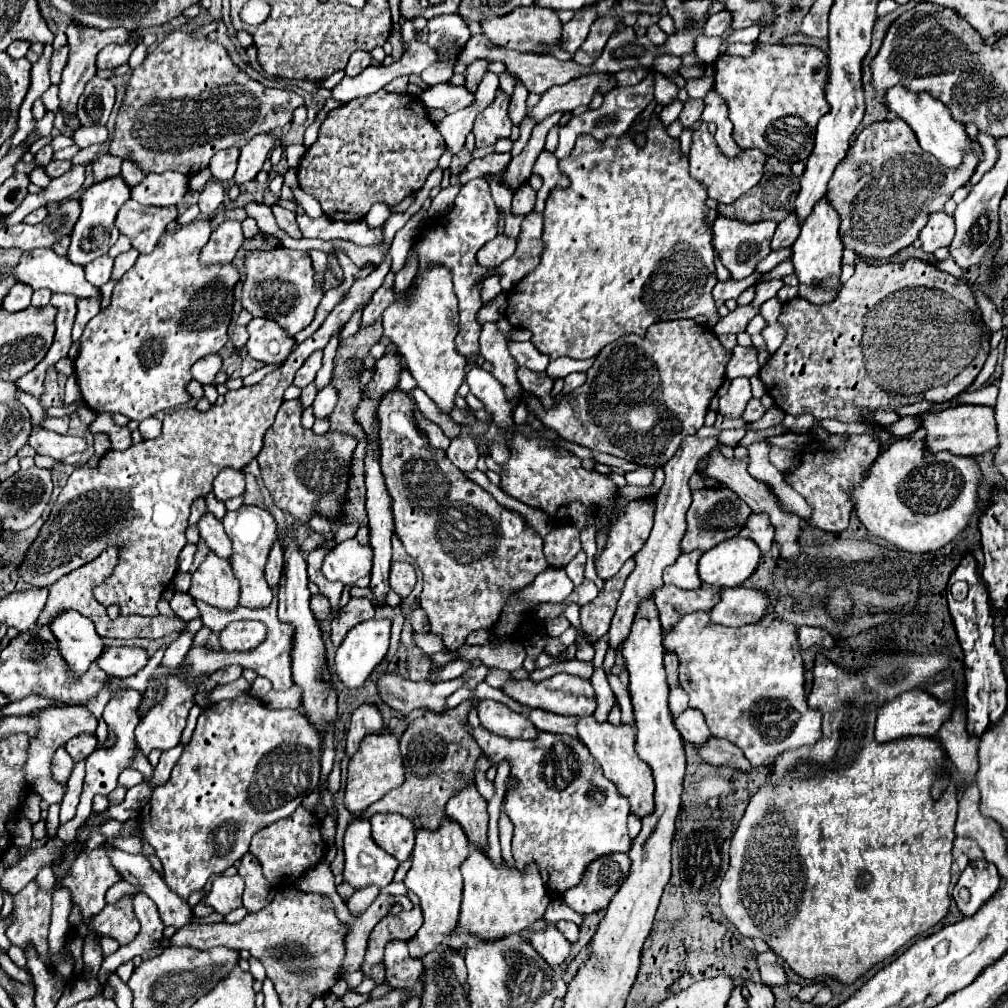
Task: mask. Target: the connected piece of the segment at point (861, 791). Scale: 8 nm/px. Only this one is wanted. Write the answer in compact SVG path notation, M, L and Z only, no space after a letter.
M877 652L867 658L867 668L861 672L849 672L835 662L827 660L823 654L817 654L815 660L815 680L809 694L809 706L823 712L823 736L813 746L803 746L797 750L789 750L779 756L779 760L773 766L771 776L761 786L761 790L751 798L745 816L741 818L737 832L731 840L731 862L729 872L725 874L719 892L721 892L721 910L725 916L729 916L729 922L737 926L737 930L747 936L759 936L763 938L769 948L783 958L785 966L791 968L797 976L805 980L815 980L819 976L829 976L841 984L853 984L859 976L863 976L869 968L879 964L881 960L895 954L903 944L907 944L911 938L915 938L921 932L927 932L933 928L939 920L945 918L949 912L949 882L951 882L951 864L953 864L953 838L955 838L955 818L957 818L957 794L953 786L945 788L943 800L935 802L931 798L931 786L935 780L943 778L943 770L951 768L949 758L945 756L943 748L931 740L931 738L901 738L887 744L877 744L873 738L875 728L875 712L881 708L883 702L893 700L899 696L899 692L913 690L921 686L925 680L935 676L939 670L943 670L949 664L949 656L945 652L933 654L933 656L917 656L917 654L887 654Z

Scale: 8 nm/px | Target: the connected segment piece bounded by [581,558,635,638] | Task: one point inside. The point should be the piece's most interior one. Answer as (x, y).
(595, 618)

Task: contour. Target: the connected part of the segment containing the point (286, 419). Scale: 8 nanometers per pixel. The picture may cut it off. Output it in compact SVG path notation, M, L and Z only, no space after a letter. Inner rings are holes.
M283 402L275 424L267 430L263 438L263 448L257 456L261 478L265 488L271 492L273 502L291 516L307 524L311 512L319 512L329 520L341 516L343 496L347 492L349 464L357 440L347 434L327 432L317 436L313 430L301 426L301 402Z

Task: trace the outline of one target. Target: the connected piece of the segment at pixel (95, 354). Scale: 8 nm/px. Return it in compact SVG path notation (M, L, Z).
M193 220L177 232L165 232L151 254L139 254L135 266L123 274L113 288L113 298L107 310L99 312L81 336L81 350L75 360L77 382L85 404L101 414L125 414L131 420L145 420L161 410L187 404L187 384L193 380L191 366L207 356L219 352L229 340L227 328L233 316L233 288L241 274L233 264L199 264L199 252L211 236L211 220Z

